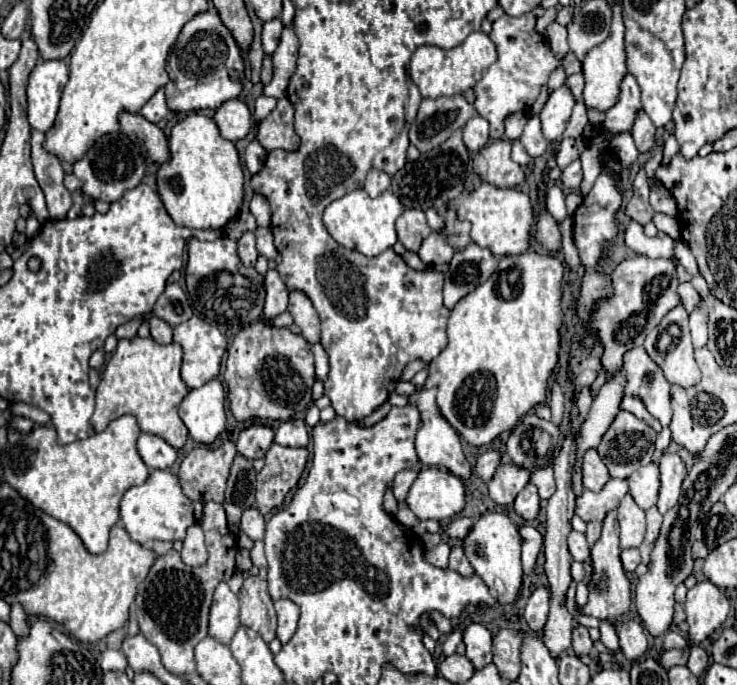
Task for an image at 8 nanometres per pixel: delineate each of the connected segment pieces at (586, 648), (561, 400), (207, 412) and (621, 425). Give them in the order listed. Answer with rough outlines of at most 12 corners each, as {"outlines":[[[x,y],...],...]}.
{"outlines":[[[578,622],[572,630],[572,648],[578,656],[592,652],[588,628]],[[558,382],[550,390],[552,422],[560,426],[566,394]],[[218,378],[182,400],[180,418],[208,446],[226,428]],[[622,410],[598,456],[612,478],[652,462],[656,430]]]}

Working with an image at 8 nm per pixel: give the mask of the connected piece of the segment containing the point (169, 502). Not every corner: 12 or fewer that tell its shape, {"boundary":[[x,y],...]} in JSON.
{"boundary":[[152,470],[124,494],[120,518],[138,544],[184,540],[202,506],[176,474]]}

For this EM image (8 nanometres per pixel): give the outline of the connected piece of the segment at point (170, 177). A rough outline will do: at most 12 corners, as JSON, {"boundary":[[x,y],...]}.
{"boundary":[[188,114],[158,166],[158,194],[186,228],[240,210],[240,156],[216,122]]}

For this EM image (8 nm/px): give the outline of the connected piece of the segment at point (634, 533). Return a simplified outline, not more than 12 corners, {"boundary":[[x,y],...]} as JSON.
{"boundary":[[630,494],[620,502],[620,548],[638,548],[644,510]]}

